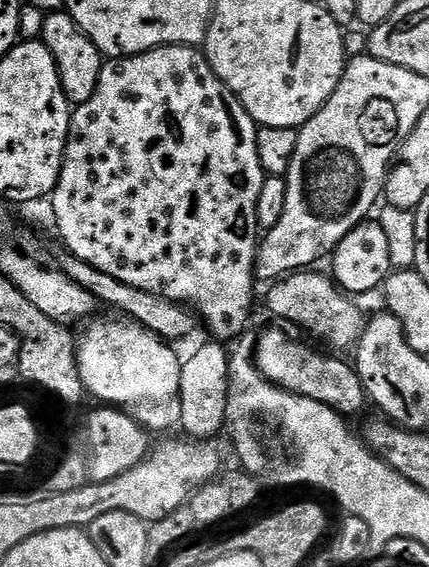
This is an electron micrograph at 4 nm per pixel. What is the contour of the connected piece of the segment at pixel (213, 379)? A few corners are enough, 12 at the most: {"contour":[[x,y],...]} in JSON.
{"contour":[[207,341],[178,367],[178,427],[212,441],[226,423],[228,355]]}

